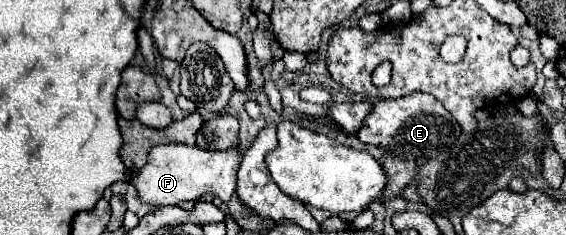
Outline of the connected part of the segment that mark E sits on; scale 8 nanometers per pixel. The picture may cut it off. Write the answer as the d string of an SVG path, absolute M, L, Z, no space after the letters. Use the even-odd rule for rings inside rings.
M416 91L394 101L392 99L376 101L356 137L364 145L376 149L382 147L382 151L392 153L402 161L418 161L420 157L436 157L438 153L450 149L458 141L460 129L454 117L450 117L450 113L442 107L442 103L436 97Z

